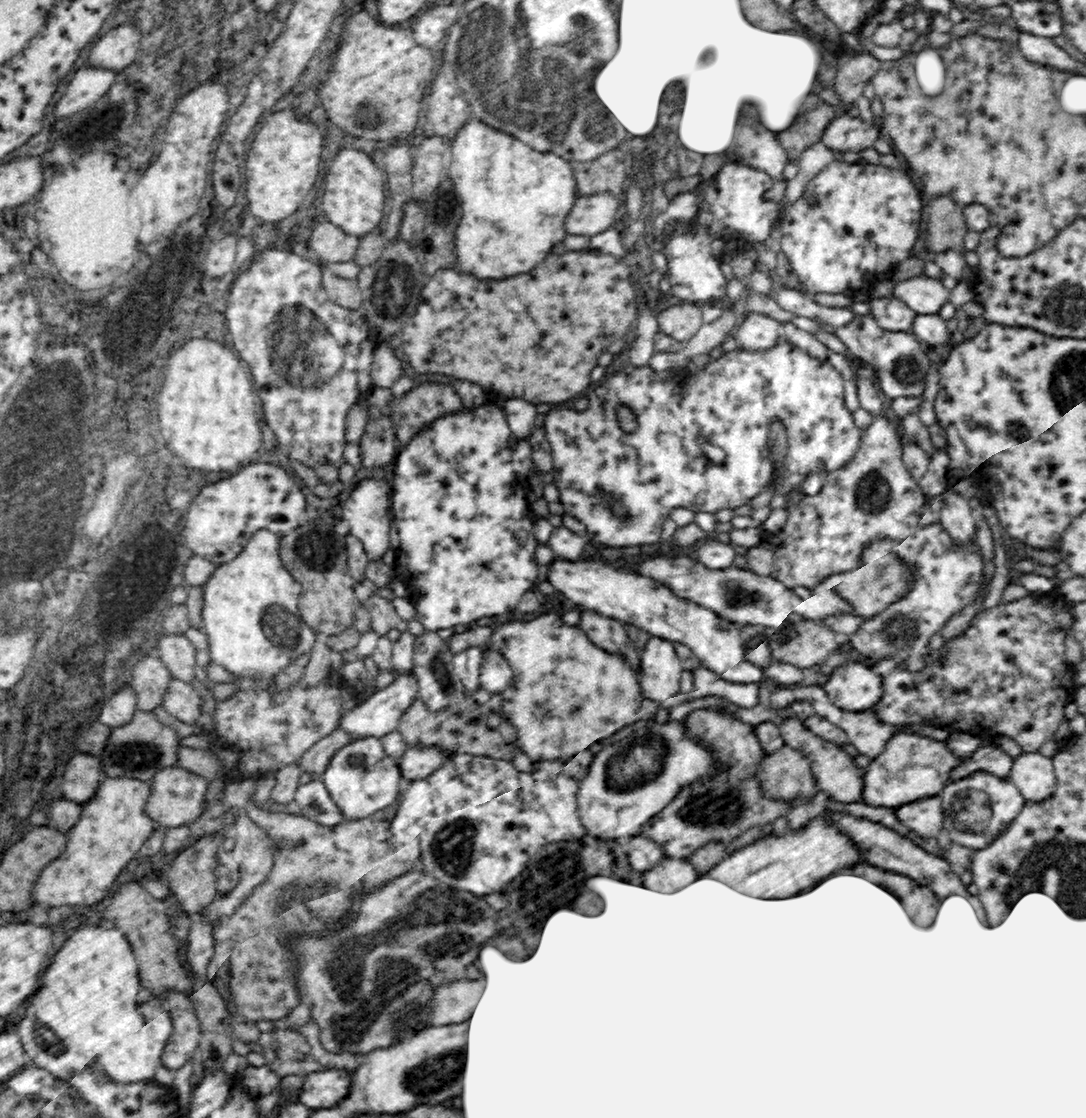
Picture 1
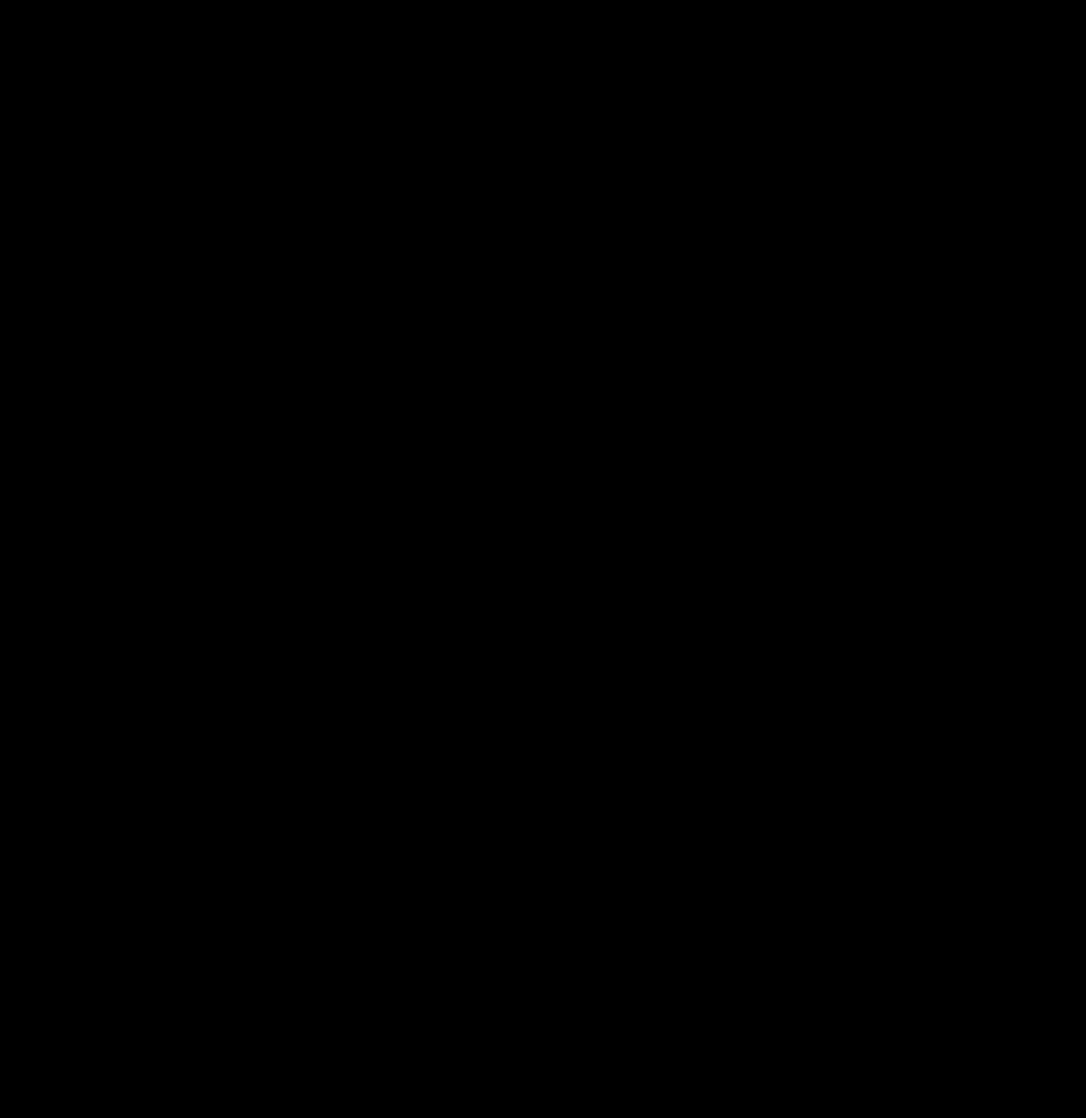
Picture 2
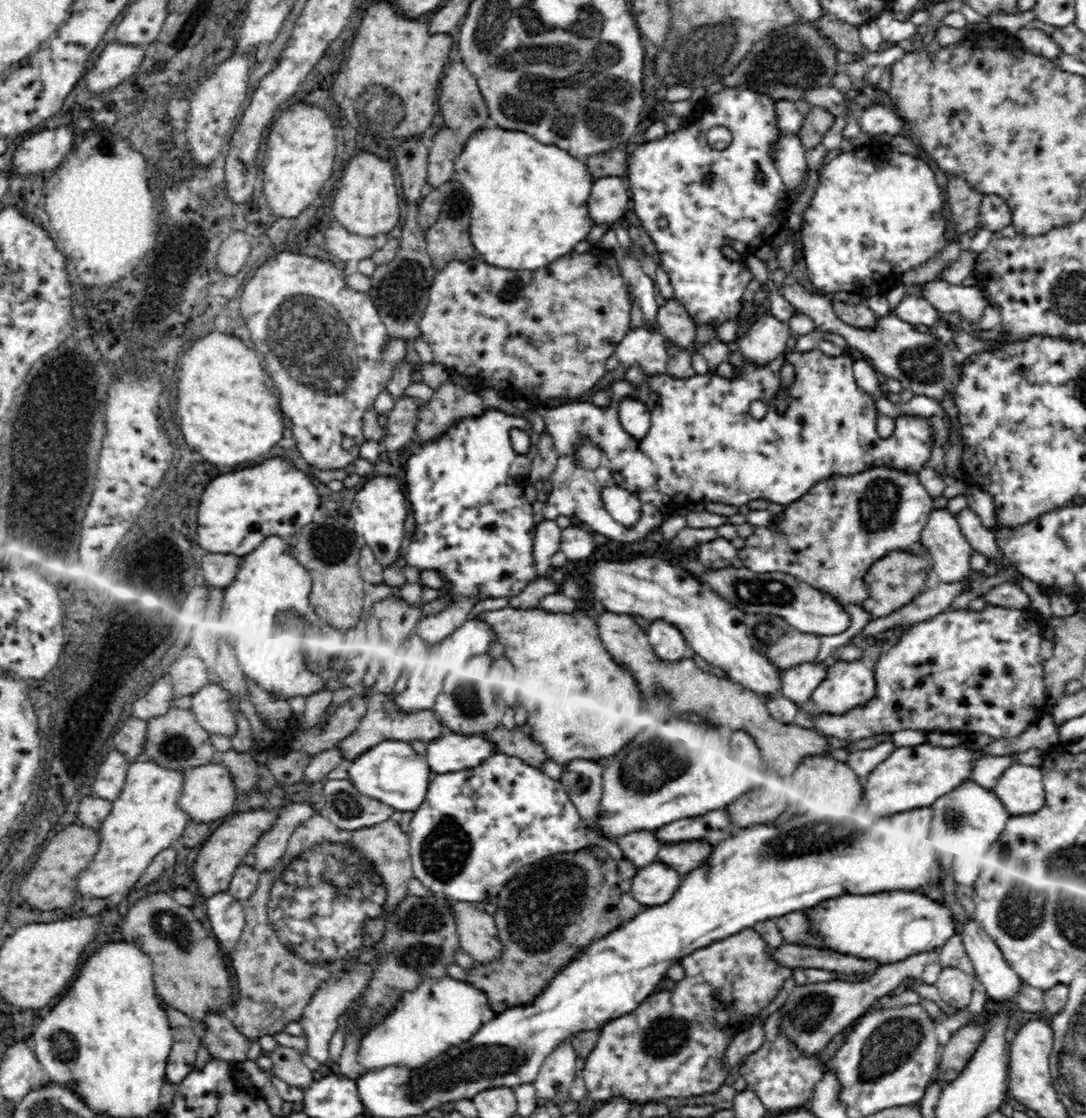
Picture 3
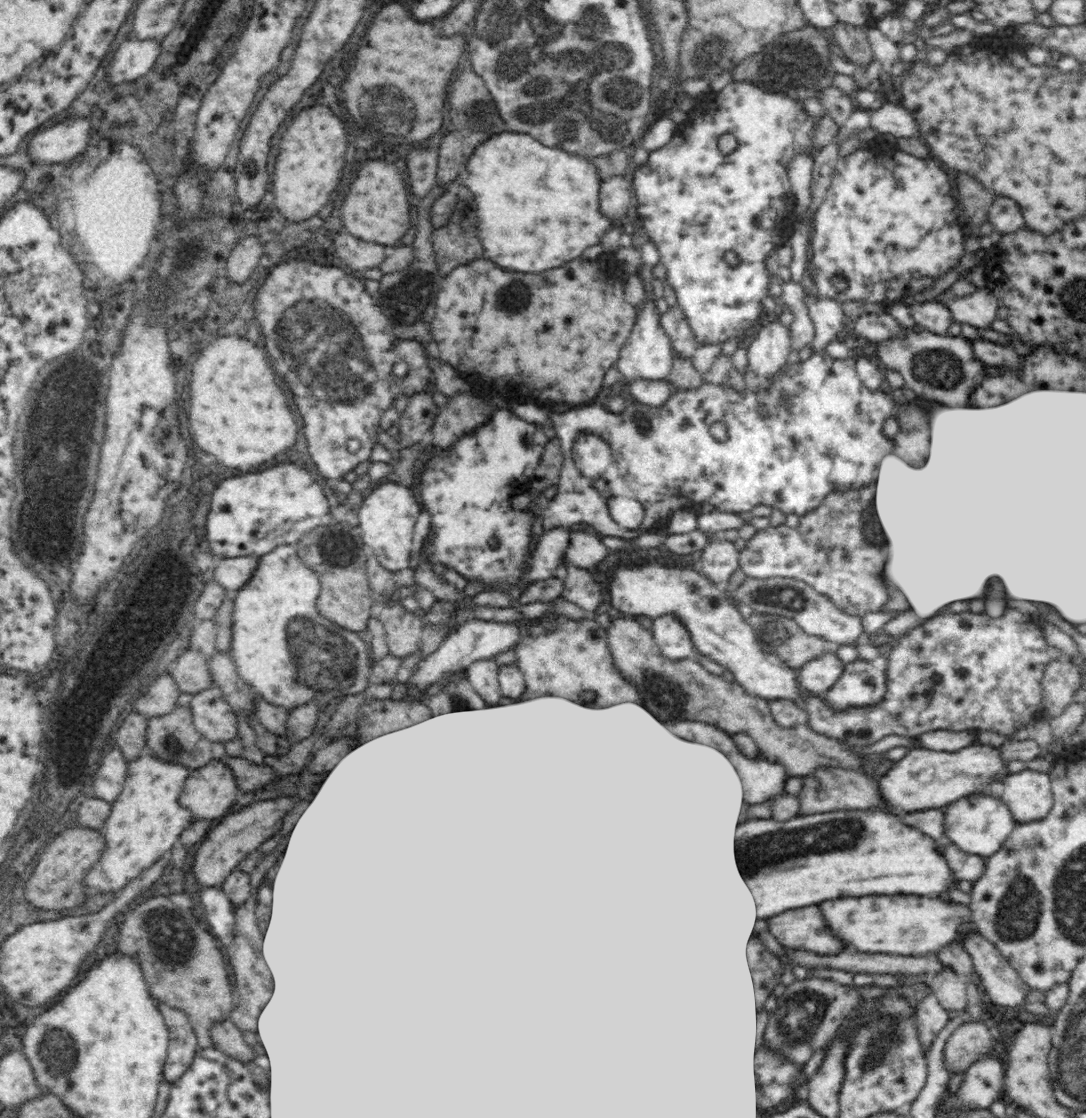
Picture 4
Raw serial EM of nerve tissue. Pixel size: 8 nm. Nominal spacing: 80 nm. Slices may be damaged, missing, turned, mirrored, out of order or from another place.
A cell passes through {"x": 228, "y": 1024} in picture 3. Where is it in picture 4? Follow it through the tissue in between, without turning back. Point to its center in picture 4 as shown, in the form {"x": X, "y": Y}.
{"x": 229, "y": 1040}

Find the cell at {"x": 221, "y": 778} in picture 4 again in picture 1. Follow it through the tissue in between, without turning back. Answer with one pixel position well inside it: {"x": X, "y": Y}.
{"x": 179, "y": 797}

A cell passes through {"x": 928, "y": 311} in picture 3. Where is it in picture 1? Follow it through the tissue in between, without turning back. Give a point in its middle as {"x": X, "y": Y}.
{"x": 894, "y": 314}

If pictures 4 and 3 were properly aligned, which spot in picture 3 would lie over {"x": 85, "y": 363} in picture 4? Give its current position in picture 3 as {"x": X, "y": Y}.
{"x": 79, "y": 361}

